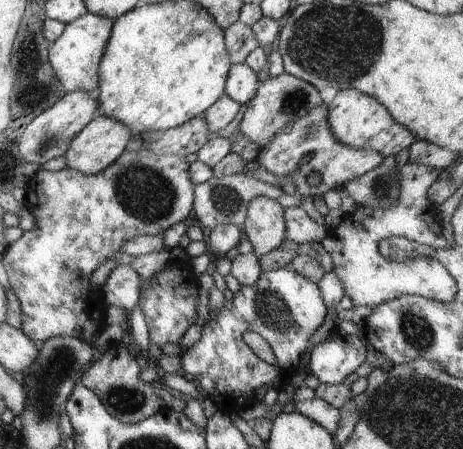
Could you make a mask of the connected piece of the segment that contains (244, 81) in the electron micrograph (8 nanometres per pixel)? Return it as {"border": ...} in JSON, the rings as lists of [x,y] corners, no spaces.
{"border":[[[245,62],[231,64],[224,92],[232,100],[240,104],[248,104],[254,98],[259,87],[257,73],[255,73]]]}

